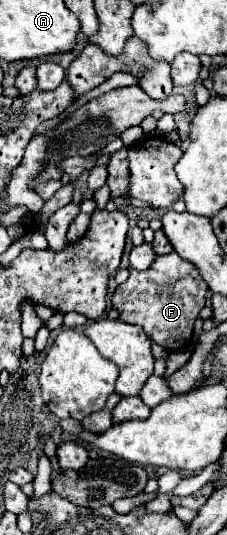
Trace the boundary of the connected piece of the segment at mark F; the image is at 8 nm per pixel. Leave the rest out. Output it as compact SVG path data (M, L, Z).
M172 252L156 256L152 266L144 272L130 270L130 278L114 290L112 308L120 314L120 320L142 326L154 344L160 344L168 352L178 352L184 350L192 338L194 322L206 306L206 292L208 286L196 266Z

